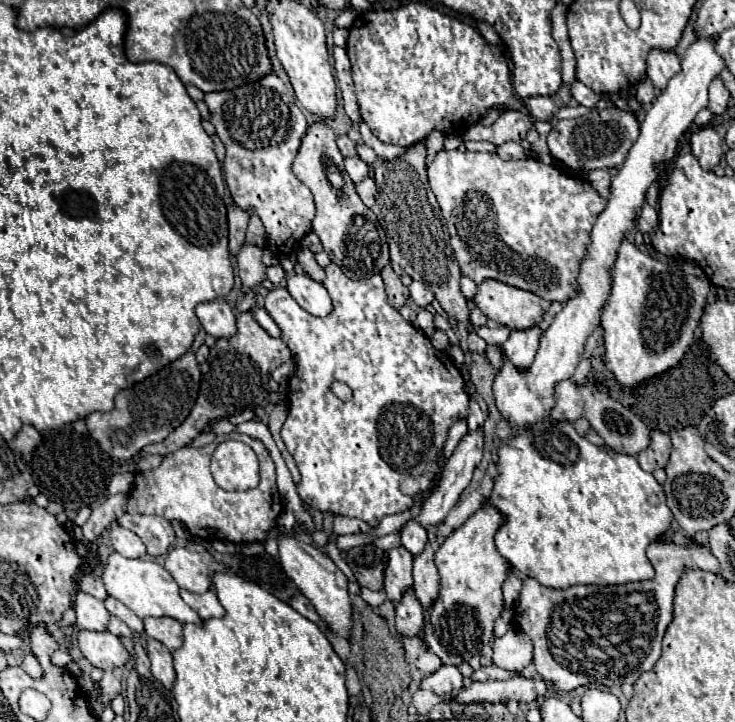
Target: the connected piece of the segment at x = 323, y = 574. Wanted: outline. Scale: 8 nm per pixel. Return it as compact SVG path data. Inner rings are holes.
M289 534L283 536L281 542L279 542L279 562L285 570L285 574L297 584L301 594L311 600L317 614L327 624L327 630L341 636L341 638L345 638L345 640L349 640L351 630L353 630L351 600L349 600L349 592L347 592L349 580L335 566L335 562L325 552L321 552L319 548L315 548L311 544L305 544L305 542L297 540L295 536L289 536Z

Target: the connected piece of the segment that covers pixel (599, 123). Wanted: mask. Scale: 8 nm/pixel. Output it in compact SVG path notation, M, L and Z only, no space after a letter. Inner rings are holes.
M619 108L593 110L587 116L579 116L575 120L557 120L547 136L547 146L551 156L569 168L597 170L597 168L619 168L639 136L639 122L633 112L625 112Z

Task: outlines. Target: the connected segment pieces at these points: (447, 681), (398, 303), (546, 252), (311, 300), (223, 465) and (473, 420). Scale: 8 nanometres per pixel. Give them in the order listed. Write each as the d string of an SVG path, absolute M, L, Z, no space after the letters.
M441 666L437 672L421 680L421 690L431 690L439 696L453 696L463 688L463 676L457 666Z
M391 266L383 268L381 278L383 278L383 282L385 282L385 290L387 290L389 304L391 304L393 308L397 308L397 310L399 310L401 306L405 306L407 300L409 300L409 288L401 284L399 276L393 272Z
M441 150L433 164L427 166L427 176L447 222L457 264L465 276L475 284L499 280L529 290L549 302L567 302L575 296L575 276L579 276L579 264L587 256L591 228L599 212L607 206L607 200L601 198L591 184L569 178L535 158L505 162L497 154L459 150Z
M307 274L291 276L287 280L287 290L297 300L297 304L313 316L327 316L333 310L325 286L311 280Z
M237 440L221 442L211 458L213 480L219 488L237 492L255 488L260 481L258 458L253 449Z
M471 398L471 402L469 402L469 430L475 430L477 426L481 426L483 424L483 420L485 420L485 416L483 416L483 412L481 412L481 408L479 408L479 404Z

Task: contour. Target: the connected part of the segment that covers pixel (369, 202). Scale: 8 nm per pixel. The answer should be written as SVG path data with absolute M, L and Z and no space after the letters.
M365 178L361 184L357 184L357 192L359 192L359 196L361 196L361 200L363 200L365 206L371 208L375 204L375 192L377 192L377 188L375 188L375 180L373 178Z

